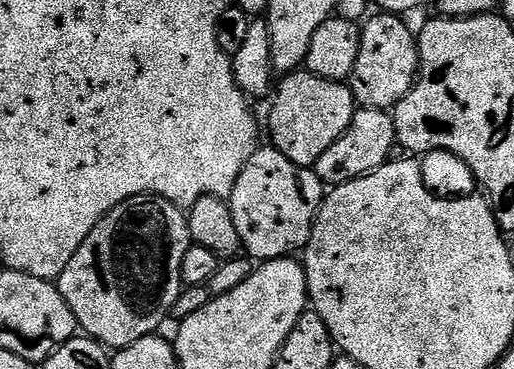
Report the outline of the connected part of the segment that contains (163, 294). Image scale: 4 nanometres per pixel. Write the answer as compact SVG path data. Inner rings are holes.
M137 195L112 208L88 233L84 245L76 249L76 257L59 274L56 286L64 301L68 301L79 328L89 338L107 349L121 349L155 334L166 315L168 319L173 312L184 286L180 265L191 246L190 220L183 208L157 195Z

